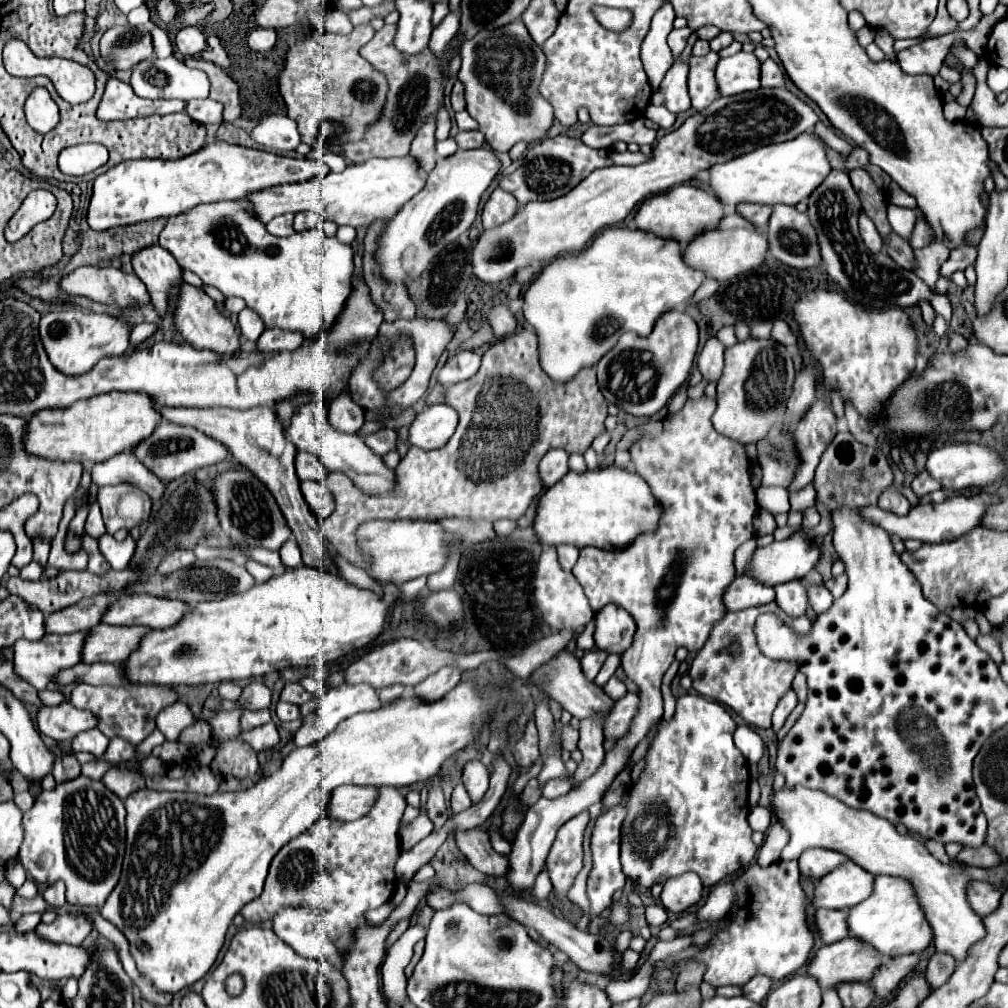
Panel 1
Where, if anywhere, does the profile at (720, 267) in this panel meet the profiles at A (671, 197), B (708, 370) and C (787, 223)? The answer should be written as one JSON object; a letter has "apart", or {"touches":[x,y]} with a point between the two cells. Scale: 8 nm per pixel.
{"A":{"touches":[707,230]},"B":"apart","C":{"touches":[768,243]}}

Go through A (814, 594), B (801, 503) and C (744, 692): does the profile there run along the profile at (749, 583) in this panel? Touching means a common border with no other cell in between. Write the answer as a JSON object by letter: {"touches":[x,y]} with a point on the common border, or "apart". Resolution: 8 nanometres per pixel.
{"A":"apart","B":"apart","C":{"touches":[751,606]}}

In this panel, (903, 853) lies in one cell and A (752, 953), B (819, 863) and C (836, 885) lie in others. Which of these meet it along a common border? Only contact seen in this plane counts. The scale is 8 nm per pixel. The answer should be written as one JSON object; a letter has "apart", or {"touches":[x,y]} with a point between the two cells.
{"A":{"touches":[788,860]},"B":{"touches":[824,848]},"C":{"touches":[861,866]}}

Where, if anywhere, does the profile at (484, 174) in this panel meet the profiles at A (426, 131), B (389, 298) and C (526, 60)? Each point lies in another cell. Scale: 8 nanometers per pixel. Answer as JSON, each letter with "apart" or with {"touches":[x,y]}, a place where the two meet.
{"A":{"touches":[434,166]},"B":{"touches":[374,261]},"C":{"touches":[491,149]}}

